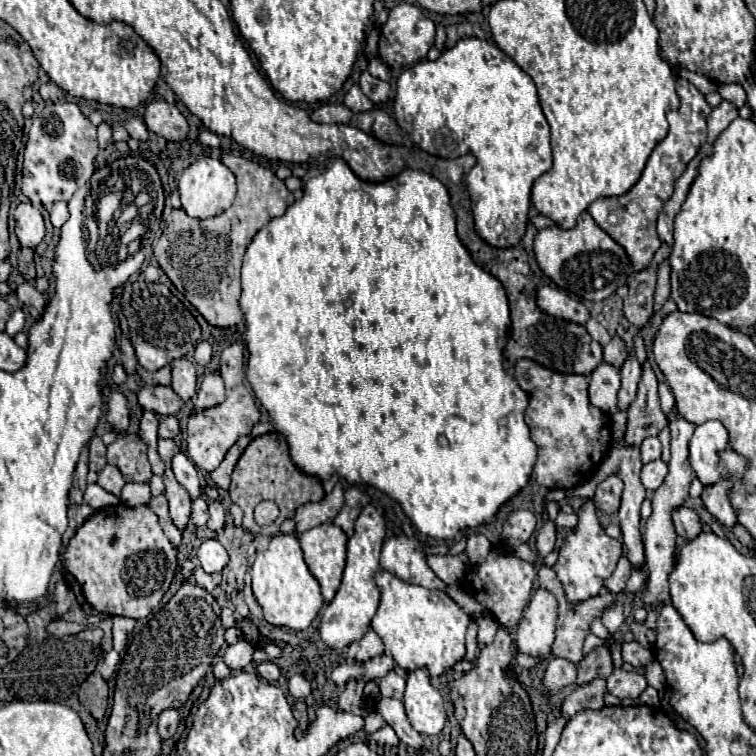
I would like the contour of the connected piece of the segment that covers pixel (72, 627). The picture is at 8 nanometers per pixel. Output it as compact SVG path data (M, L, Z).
M54 620L48 626L48 632L54 636L68 636L68 634L78 634L82 632L82 624L72 624L72 622L64 622L64 620Z

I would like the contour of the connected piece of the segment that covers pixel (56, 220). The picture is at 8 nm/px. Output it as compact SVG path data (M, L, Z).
M56 202L54 208L50 210L50 222L52 222L52 226L54 226L54 228L60 228L66 220L68 220L66 202Z

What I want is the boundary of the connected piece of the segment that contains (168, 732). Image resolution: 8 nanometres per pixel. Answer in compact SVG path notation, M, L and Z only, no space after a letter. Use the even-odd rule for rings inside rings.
M174 708L164 710L164 712L160 714L160 718L158 718L158 732L160 732L160 738L162 738L162 740L172 738L174 732L176 732L176 728L178 728L178 724L180 724L178 712L176 712Z

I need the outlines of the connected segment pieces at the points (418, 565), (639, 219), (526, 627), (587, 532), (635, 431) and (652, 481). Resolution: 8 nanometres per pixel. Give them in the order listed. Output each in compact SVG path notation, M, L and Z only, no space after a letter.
M392 536L382 546L380 566L382 570L388 570L410 584L420 584L424 588L440 588L444 590L448 584L444 584L428 566L424 552L424 542L408 536Z
M686 78L676 80L676 92L680 96L682 106L680 106L680 110L668 114L670 132L650 154L646 168L644 168L640 180L636 182L636 186L622 196L600 198L588 206L588 212L592 214L594 222L614 242L618 242L626 250L626 254L634 266L634 272L646 270L650 266L656 250L660 248L662 242L656 234L656 218L658 218L664 202L672 196L674 182L678 180L678 176L684 172L688 162L696 156L696 152L700 150L700 146L706 140L706 116L712 112L710 104L706 102L706 96L694 84L690 84Z
M538 586L528 604L528 614L524 612L516 630L518 650L532 656L548 658L550 646L554 642L556 618L558 618L556 596L546 588Z
M592 500L578 510L578 516L580 516L580 524L576 526L574 534L566 536L566 544L560 548L560 558L554 566L554 572L558 574L558 580L562 582L566 596L572 604L598 596L604 586L604 580L614 572L616 562L622 556L622 544L606 536L604 528L598 524L596 508Z
M644 364L642 380L638 385L638 396L628 408L628 423L624 436L624 446L640 446L647 436L658 436L660 430L668 426L664 412L658 402L658 382L650 368Z
M654 460L654 462L648 462L642 466L642 472L640 472L640 478L642 478L642 484L648 492L654 492L658 490L664 480L668 476L668 464L664 460Z

